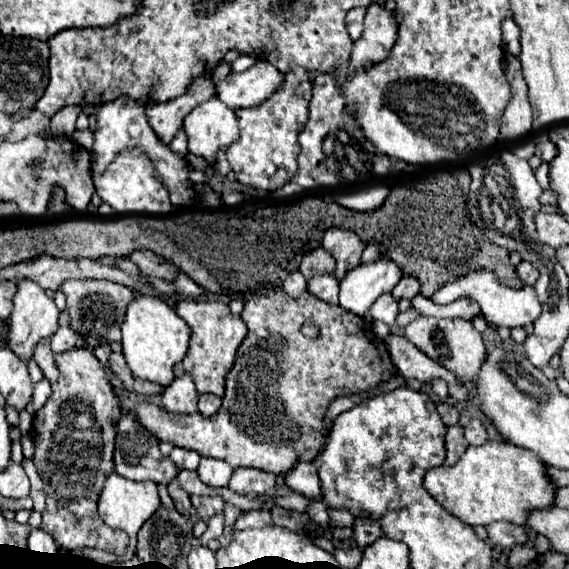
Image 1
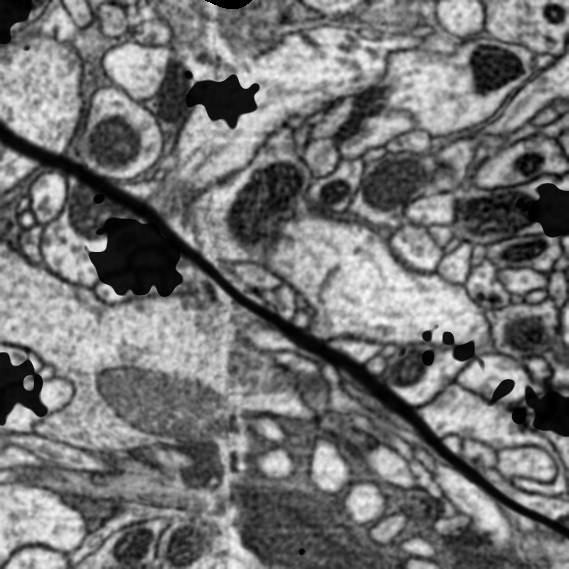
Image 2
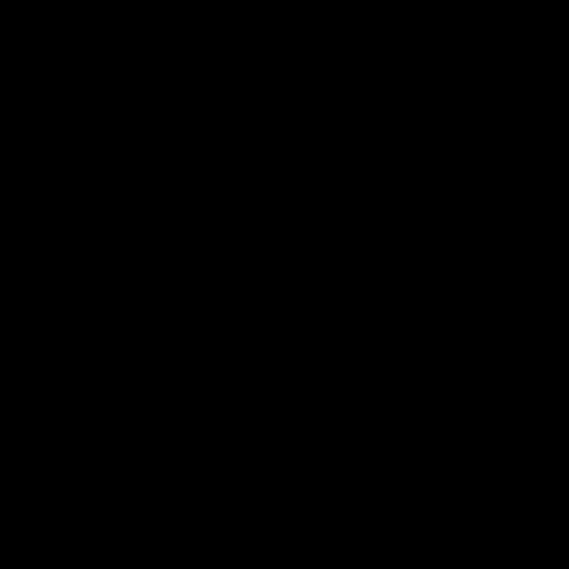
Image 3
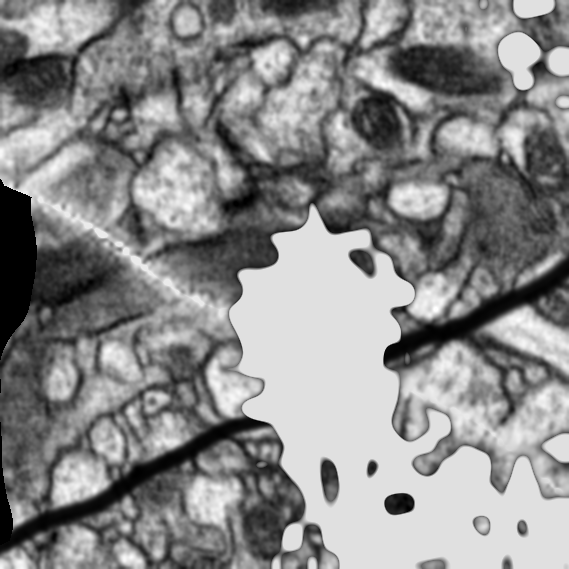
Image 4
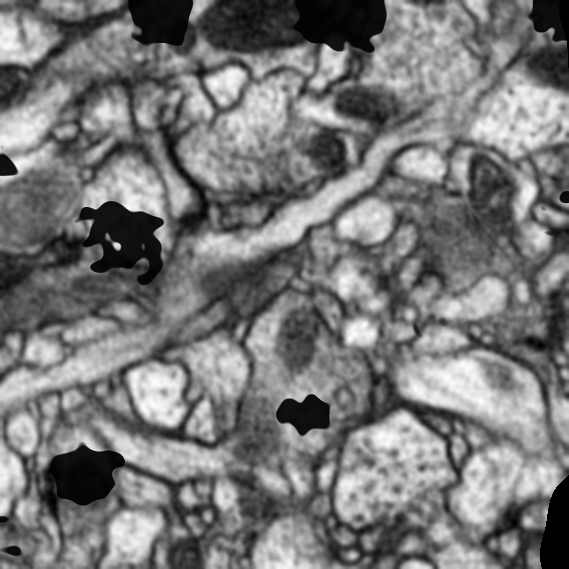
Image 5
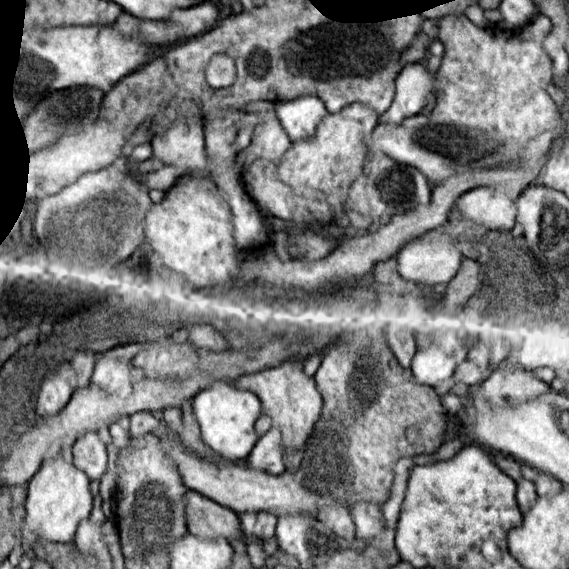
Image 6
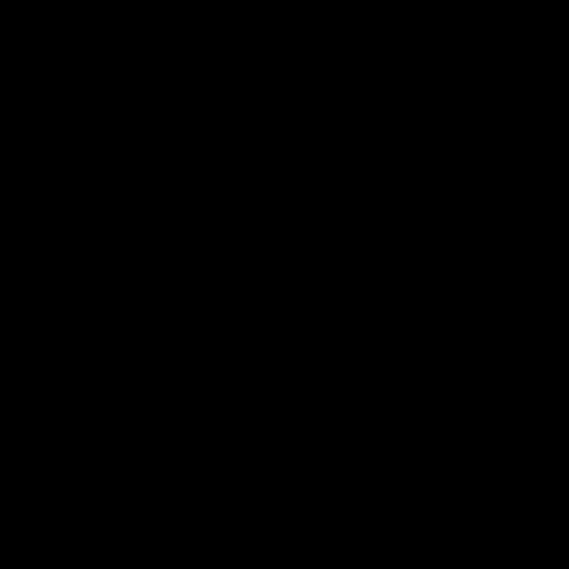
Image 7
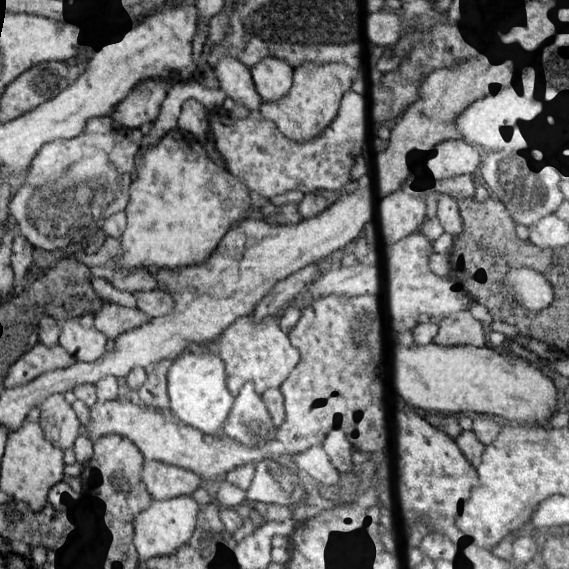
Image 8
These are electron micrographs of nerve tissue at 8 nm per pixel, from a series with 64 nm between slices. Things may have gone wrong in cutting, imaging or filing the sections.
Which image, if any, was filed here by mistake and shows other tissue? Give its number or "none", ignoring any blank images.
2

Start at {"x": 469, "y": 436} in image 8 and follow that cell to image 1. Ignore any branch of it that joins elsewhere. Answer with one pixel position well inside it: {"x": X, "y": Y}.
{"x": 456, "y": 444}

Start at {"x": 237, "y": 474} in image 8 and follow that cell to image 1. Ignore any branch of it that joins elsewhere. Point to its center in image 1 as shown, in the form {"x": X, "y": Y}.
{"x": 184, "y": 458}

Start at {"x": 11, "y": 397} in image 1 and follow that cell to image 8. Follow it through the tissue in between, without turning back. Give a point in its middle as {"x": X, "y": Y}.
{"x": 59, "y": 421}

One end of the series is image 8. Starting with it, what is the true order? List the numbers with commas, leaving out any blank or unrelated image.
8, 5, 6, 4, 1

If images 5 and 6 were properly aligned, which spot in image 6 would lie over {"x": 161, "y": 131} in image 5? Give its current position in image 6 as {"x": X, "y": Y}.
{"x": 232, "y": 157}

